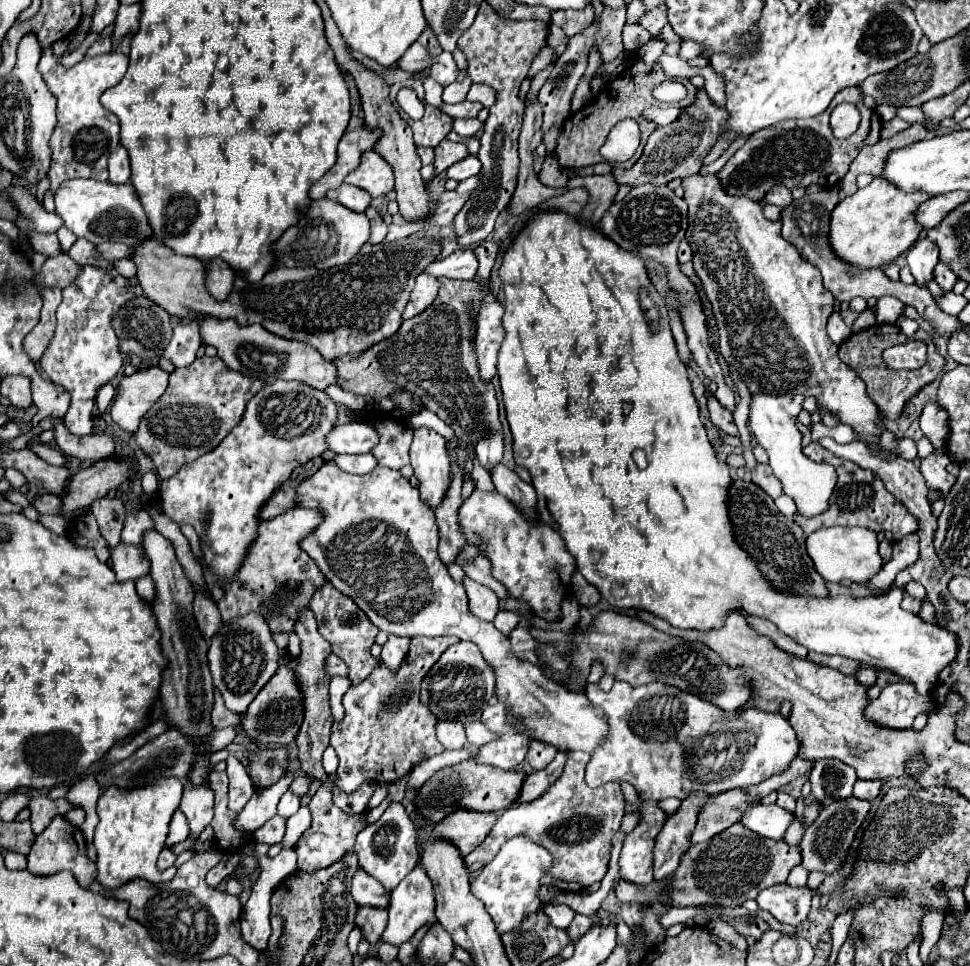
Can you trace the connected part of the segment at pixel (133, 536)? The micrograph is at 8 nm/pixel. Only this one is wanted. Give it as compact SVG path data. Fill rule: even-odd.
M132 509L126 515L124 521L124 529L122 529L122 541L124 543L132 543L132 545L142 545L142 535L144 531L152 529L154 523L150 519L150 515L144 509Z

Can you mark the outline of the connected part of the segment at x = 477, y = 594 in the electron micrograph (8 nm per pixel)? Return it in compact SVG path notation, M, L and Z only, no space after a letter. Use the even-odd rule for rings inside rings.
M468 577L462 579L462 585L464 585L466 595L468 595L470 611L476 617L484 619L484 621L494 621L494 617L498 613L498 597L496 597L496 593L490 587L474 583Z

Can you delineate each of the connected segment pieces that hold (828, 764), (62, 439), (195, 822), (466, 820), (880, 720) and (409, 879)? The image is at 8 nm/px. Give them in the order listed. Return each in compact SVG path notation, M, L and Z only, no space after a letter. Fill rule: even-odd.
M820 759L810 771L812 799L822 805L830 805L838 799L848 799L852 795L852 785L856 781L856 771L836 759Z
M62 423L54 425L54 433L56 433L56 443L60 451L68 457L76 457L78 461L96 463L102 459L116 457L116 443L106 433L76 437Z
M188 781L184 785L182 803L178 807L188 823L190 823L190 839L198 839L198 835L210 825L214 811L214 793L208 785L196 787Z
M456 811L442 819L434 831L432 839L444 839L458 847L462 855L474 851L490 833L496 823L496 813L476 813L476 811Z
M898 681L882 689L880 697L866 705L866 721L878 727L890 729L910 729L918 713L932 713L932 699L922 697L916 687L908 681Z
M418 865L414 867L414 871L410 871L410 875L406 875L402 879L402 883L392 891L392 899L390 899L390 919L388 919L388 927L386 931L382 933L382 941L384 943L390 943L390 945L396 945L400 947L402 943L410 941L410 937L422 927L426 925L428 921L436 921L436 915L434 915L434 889L432 889L432 883L426 875L426 871Z

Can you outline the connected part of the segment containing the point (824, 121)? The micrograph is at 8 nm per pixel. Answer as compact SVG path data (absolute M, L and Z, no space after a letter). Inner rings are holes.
M848 87L848 89L842 89L832 99L832 103L822 115L816 115L812 119L782 121L750 135L748 141L720 169L718 179L728 195L744 195L754 201L760 201L774 185L784 185L792 191L794 187L810 187L812 183L818 183L824 189L832 189L836 187L836 183L844 179L860 147L864 147L866 143L874 145L880 141L880 129L882 129L882 121L876 115L876 111L870 111L864 105L860 87ZM842 101L854 103L862 115L858 131L848 139L836 139L828 123L832 109Z

